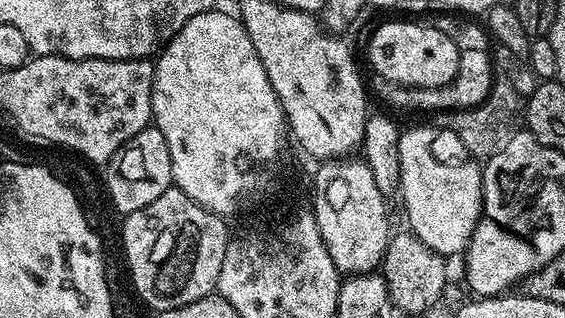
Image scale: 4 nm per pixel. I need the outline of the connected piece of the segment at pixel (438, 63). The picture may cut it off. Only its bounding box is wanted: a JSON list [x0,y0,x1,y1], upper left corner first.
[369,21,461,87]

